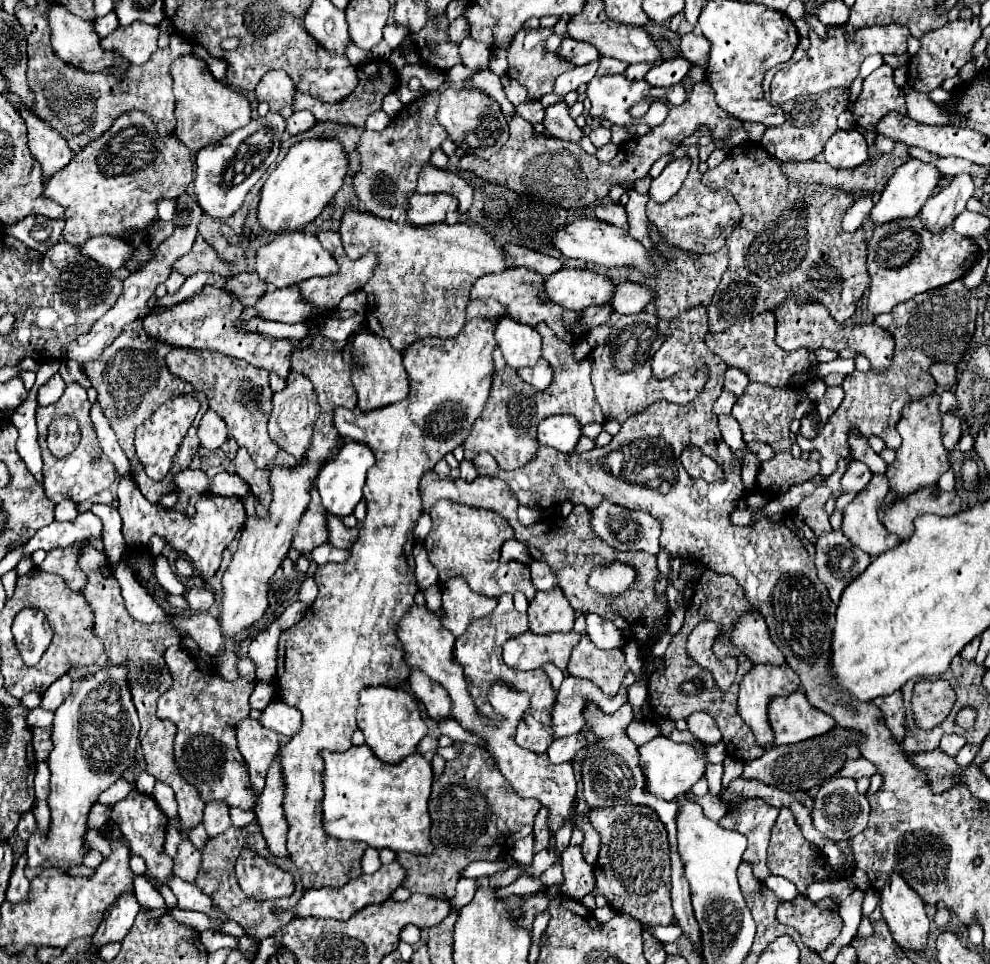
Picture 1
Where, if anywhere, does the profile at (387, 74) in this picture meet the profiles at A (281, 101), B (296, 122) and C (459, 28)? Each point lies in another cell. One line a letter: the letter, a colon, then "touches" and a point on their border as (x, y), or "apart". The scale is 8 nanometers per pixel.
A: touches (293, 100)
B: touches (309, 111)
C: apart

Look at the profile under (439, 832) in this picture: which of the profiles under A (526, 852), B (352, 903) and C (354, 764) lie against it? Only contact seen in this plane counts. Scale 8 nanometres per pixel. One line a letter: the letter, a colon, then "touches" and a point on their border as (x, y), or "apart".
A: touches (519, 839)
B: touches (404, 868)
C: touches (430, 828)

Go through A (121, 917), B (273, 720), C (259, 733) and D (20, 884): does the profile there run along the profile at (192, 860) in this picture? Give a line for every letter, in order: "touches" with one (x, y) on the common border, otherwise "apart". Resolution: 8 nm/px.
A: apart
B: apart
C: apart
D: apart

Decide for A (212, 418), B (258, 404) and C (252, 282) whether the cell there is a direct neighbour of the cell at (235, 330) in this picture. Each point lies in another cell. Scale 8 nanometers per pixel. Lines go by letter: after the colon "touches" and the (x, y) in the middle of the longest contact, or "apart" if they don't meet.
A: apart
B: touches (223, 354)
C: touches (229, 292)

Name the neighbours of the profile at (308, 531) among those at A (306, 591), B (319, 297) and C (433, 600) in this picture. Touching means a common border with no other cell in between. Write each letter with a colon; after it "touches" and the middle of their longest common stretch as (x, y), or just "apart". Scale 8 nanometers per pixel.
A: apart
B: apart
C: apart

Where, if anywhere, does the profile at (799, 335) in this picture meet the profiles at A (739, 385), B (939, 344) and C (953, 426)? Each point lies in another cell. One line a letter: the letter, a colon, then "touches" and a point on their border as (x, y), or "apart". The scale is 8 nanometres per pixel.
A: apart
B: touches (893, 345)
C: apart

